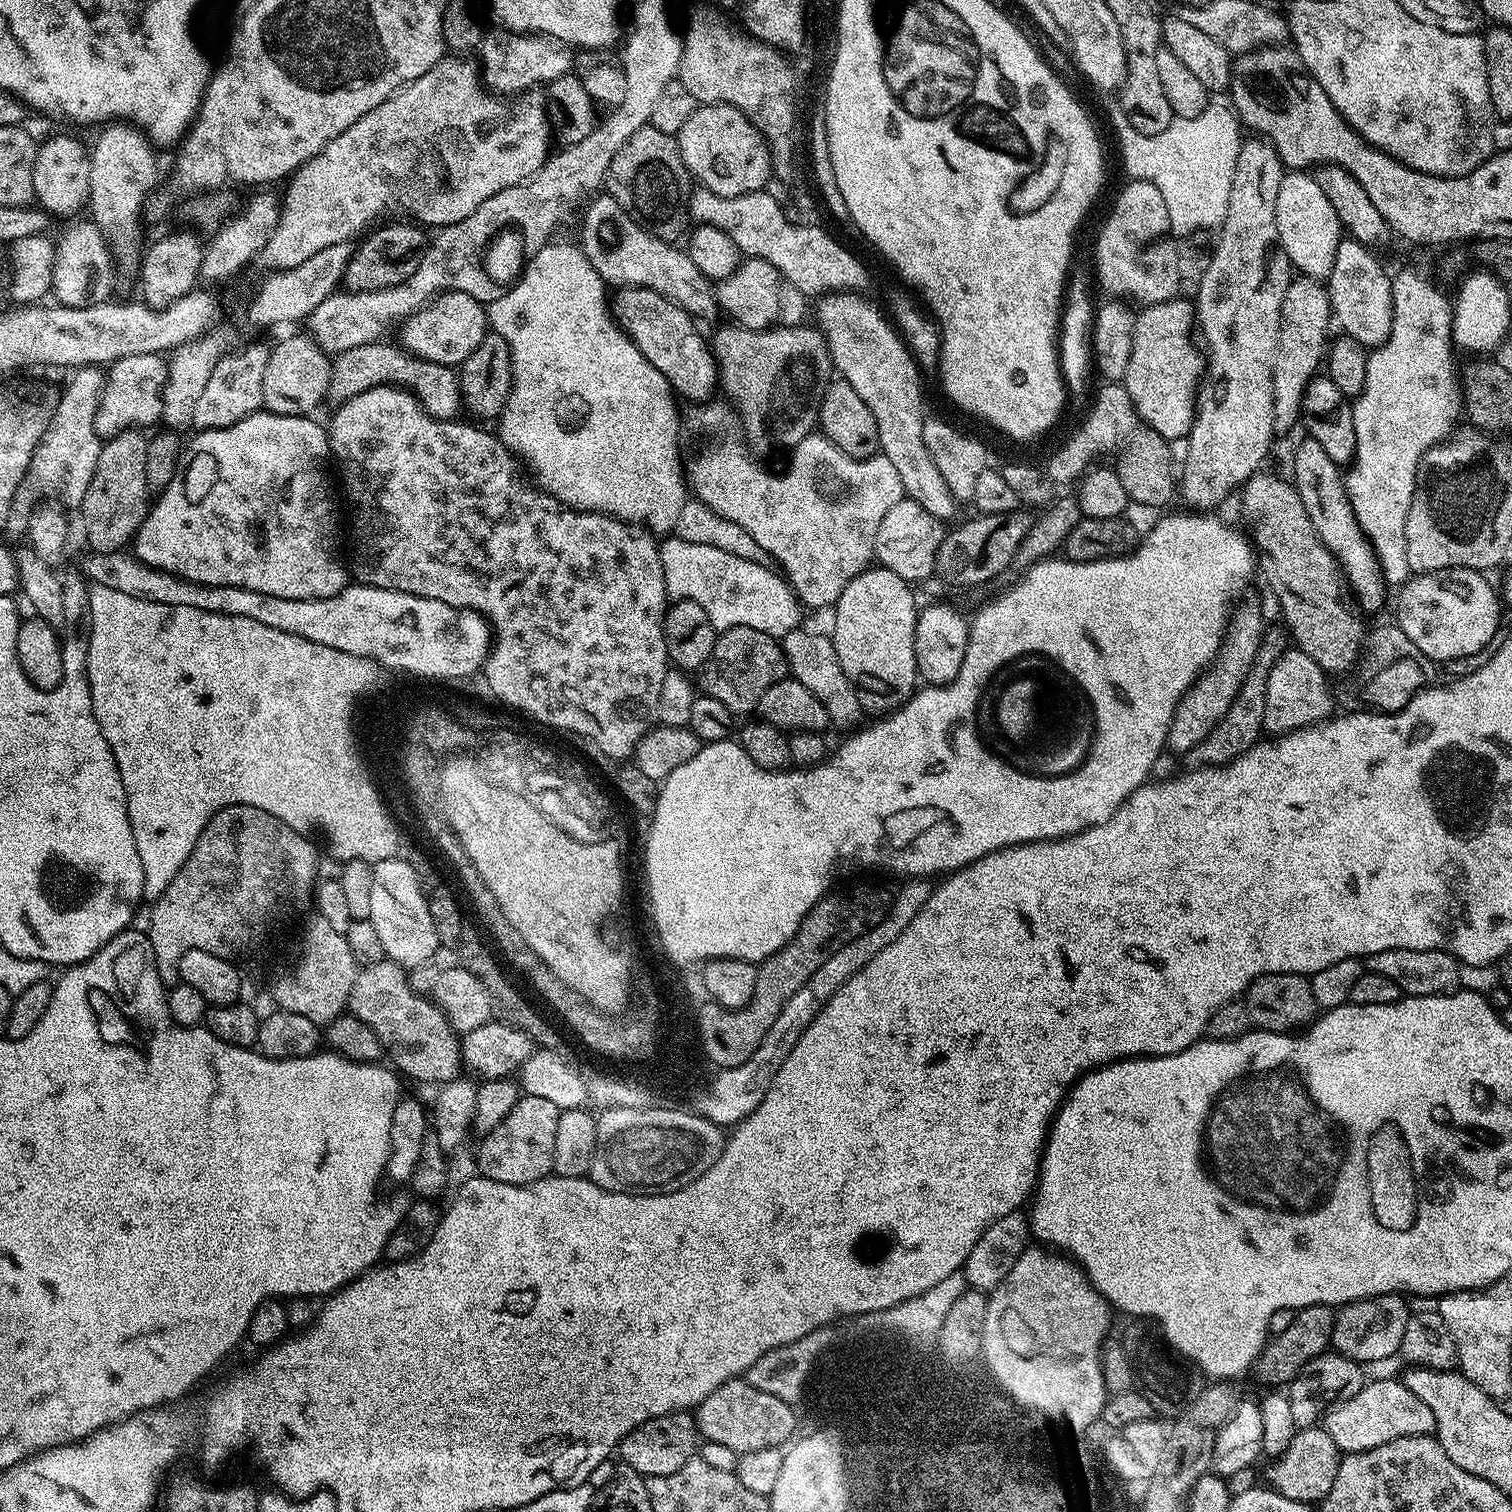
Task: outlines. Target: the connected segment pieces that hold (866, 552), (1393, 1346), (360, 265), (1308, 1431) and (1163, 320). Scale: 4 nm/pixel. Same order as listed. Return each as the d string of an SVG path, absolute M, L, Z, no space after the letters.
M719 398L697 403L686 412L686 424L694 431L708 435L708 445L686 464L686 480L695 499L722 518L742 526L762 546L768 558L776 559L780 563L779 571L805 609L831 609L848 583L873 563L874 538L878 526L882 526L882 518L906 498L902 477L890 458L877 454L855 460L827 436L813 434L796 444L791 453L792 465L785 472L767 472L746 443L738 413L731 403L723 404Z
M1400 1294L1351 1300L1336 1312L1331 1347L1361 1366L1388 1360L1399 1353L1409 1315L1407 1299Z
M381 223L379 226L376 226L381 226L381 228L373 227L359 241L361 244L357 243L353 247L352 256L348 260L348 265L344 270L344 277L342 279L343 287L347 291L377 292L383 288L398 286L399 284L406 284L408 282L410 274L414 274L414 270L418 270L418 266L422 262L424 252L428 248L430 236L429 233L424 233L427 231L419 223L407 223Z
M1323 1426L1301 1428L1294 1434L1290 1446L1281 1456L1271 1461L1272 1469L1268 1472L1267 1483L1278 1494L1291 1500L1312 1506L1330 1494L1330 1486L1334 1486L1334 1478L1338 1478L1338 1466L1342 1459L1340 1447L1330 1438Z
M1177 298L1141 307L1139 311L1132 325L1132 349L1123 386L1145 424L1166 441L1183 441L1196 421L1196 394L1206 367L1194 339L1193 301Z

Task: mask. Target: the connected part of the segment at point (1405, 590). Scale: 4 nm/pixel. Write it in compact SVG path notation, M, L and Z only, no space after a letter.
M1447 568L1441 572L1413 575L1399 589L1400 601L1396 604L1395 623L1406 632L1407 637L1418 646L1422 654L1433 662L1445 662L1475 654L1486 647L1496 632L1502 628L1500 624L1502 600L1497 589L1495 587L1492 589L1488 578L1485 573L1476 572L1473 568Z

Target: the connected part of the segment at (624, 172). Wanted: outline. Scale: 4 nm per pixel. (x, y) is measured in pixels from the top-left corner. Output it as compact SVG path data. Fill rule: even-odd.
M645 126L630 134L626 144L618 150L618 154L614 154L604 175L603 187L607 195L612 196L614 202L618 202L618 206L622 206L622 210L626 210L626 214L630 214L630 218L634 218L634 222L641 224L647 232L652 232L658 238L669 242L679 241L679 236L681 235L681 239L685 235L684 223L689 223L690 220L688 197L694 191L694 178L688 173L686 162L682 162L682 154L676 144L675 135L662 133L651 126Z

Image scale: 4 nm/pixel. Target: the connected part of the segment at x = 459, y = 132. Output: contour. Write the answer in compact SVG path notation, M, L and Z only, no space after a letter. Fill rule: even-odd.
M451 58L439 60L430 70L426 70L426 74L414 78L404 87L399 88L394 95L387 96L378 106L374 106L372 110L362 114L362 118L358 118L352 126L342 130L342 134L338 134L314 158L310 158L306 163L301 164L287 181L287 184L289 184L288 189L284 192L284 196L282 192L280 221L274 226L270 238L266 238L266 246L262 246L258 253L258 260L265 264L265 269L293 268L298 266L298 262L306 262L306 258L310 258L310 254L318 254L318 250L326 250L326 246L334 246L335 244L351 241L353 239L351 236L357 235L356 237L359 237L369 225L381 219L379 216L391 206L392 199L395 196L397 206L402 211L409 212L412 215L409 217L413 221L419 222L424 226L436 224L435 227L437 229L442 229L447 224L462 222L462 218L466 218L469 214L474 214L474 210L478 210L478 206L482 206L482 202L486 198L498 194L498 190L506 190L506 186L514 186L518 182L530 178L530 174L537 172L550 155L550 147L548 148L550 125L548 123L545 93L540 90L529 90L523 93L522 100L524 100L524 104L519 104L516 101L519 99L516 98L501 98L499 95L485 89L481 77L478 75L477 65L473 64L468 60L451 60Z

